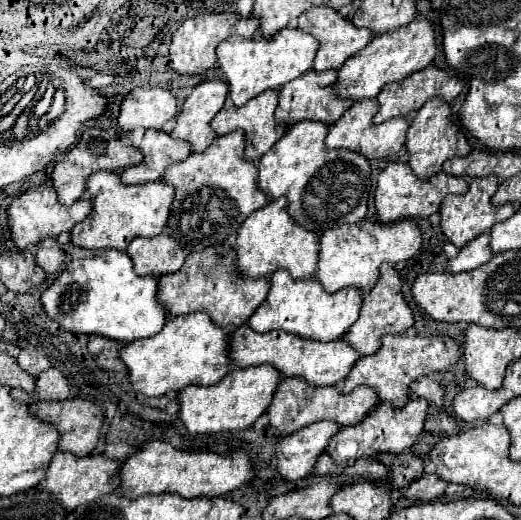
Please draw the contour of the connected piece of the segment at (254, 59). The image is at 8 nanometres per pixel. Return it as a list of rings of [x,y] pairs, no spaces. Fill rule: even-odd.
[[[284,28],[274,34],[270,40],[260,38],[242,38],[232,36],[220,44],[216,50],[218,54],[218,68],[226,74],[226,82],[230,84],[230,98],[236,106],[244,106],[254,96],[262,94],[264,90],[278,90],[286,82],[298,78],[300,74],[312,70],[314,56],[318,52],[318,42],[312,40],[310,34],[298,28]]]

